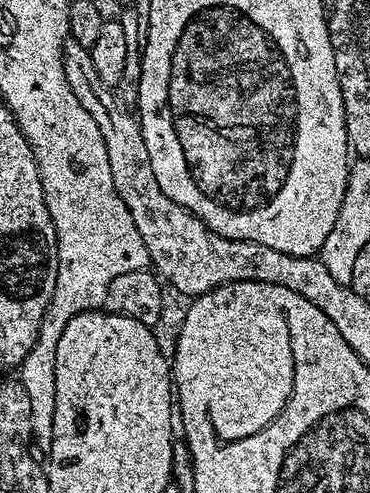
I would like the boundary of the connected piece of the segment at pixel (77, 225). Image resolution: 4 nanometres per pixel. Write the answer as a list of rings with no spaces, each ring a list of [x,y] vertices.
[[[70,142],[70,166],[46,166],[46,170],[38,171],[44,188],[46,207],[54,224],[53,237],[58,244],[58,275],[50,307],[42,318],[43,329],[37,336],[36,344],[22,361],[18,376],[30,399],[33,443],[42,453],[48,454],[52,446],[52,424],[55,420],[56,347],[60,334],[64,332],[68,320],[72,320],[75,315],[83,314],[86,310],[99,309],[103,305],[109,285],[116,276],[147,269],[150,266],[150,257],[129,209],[114,187],[108,156],[94,156],[94,142]]]

